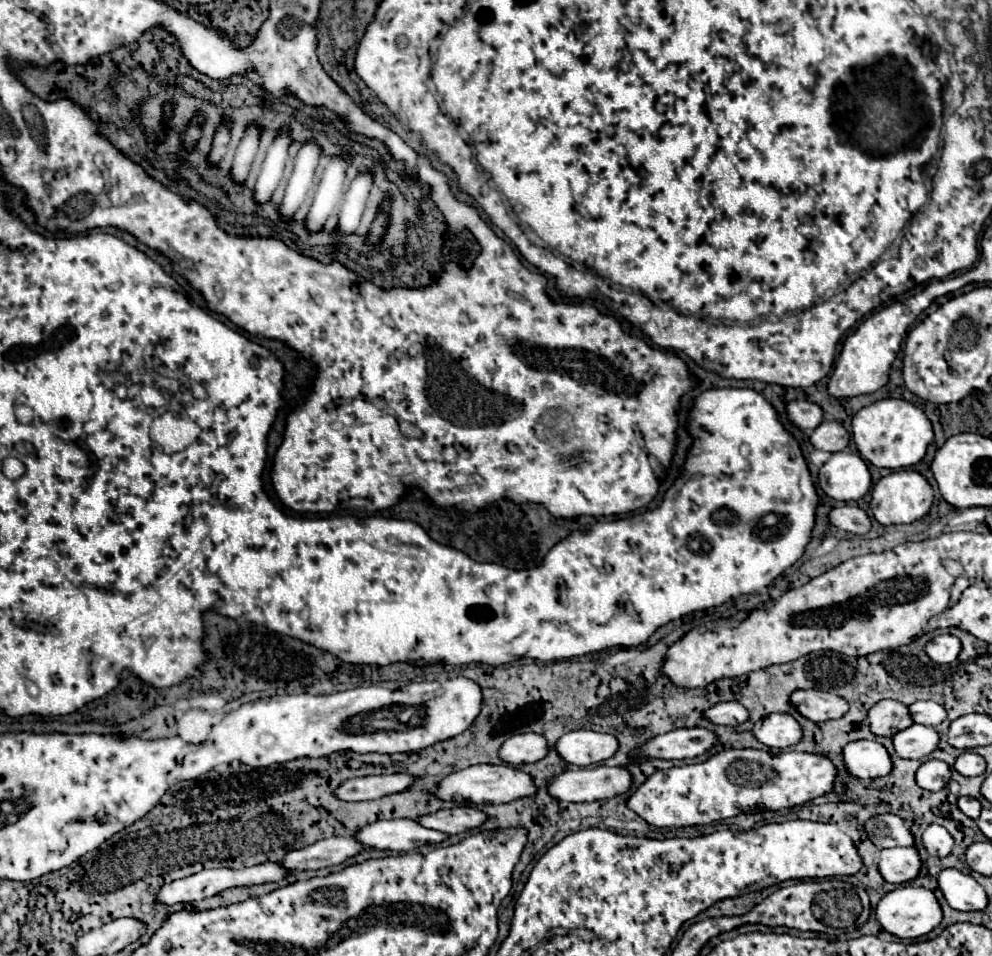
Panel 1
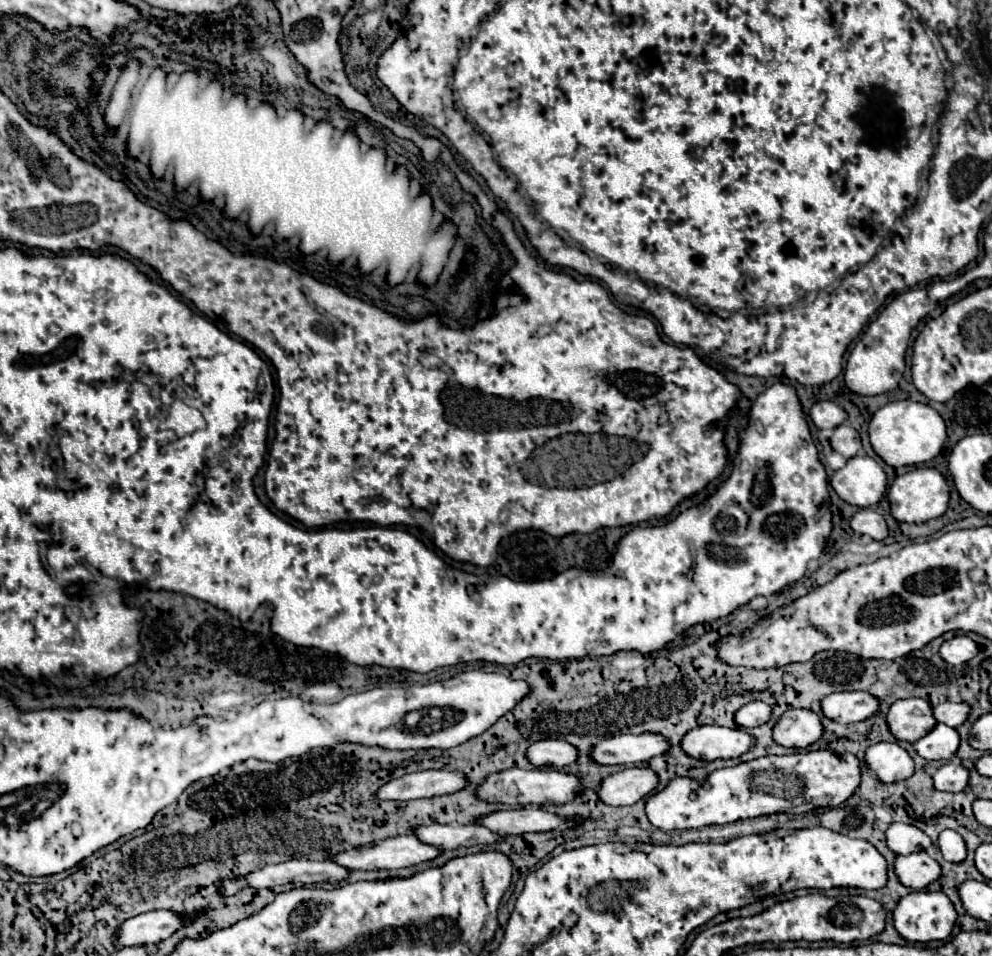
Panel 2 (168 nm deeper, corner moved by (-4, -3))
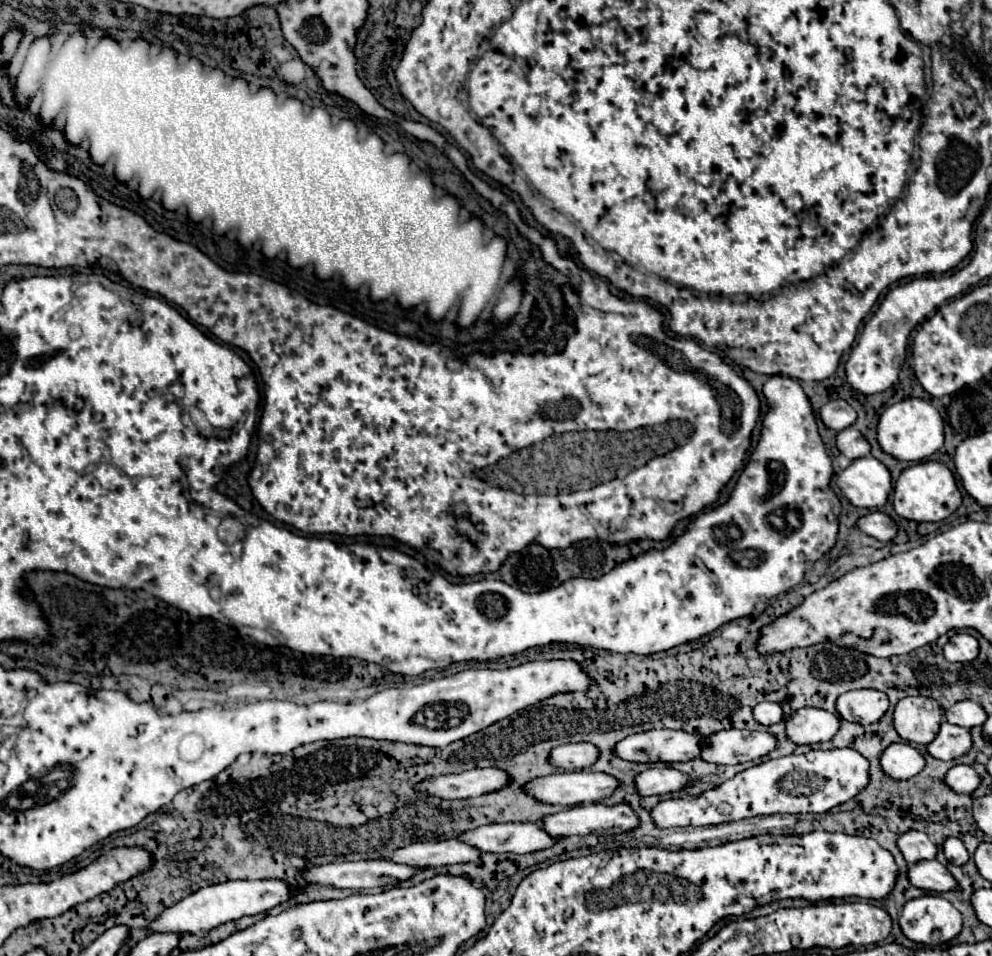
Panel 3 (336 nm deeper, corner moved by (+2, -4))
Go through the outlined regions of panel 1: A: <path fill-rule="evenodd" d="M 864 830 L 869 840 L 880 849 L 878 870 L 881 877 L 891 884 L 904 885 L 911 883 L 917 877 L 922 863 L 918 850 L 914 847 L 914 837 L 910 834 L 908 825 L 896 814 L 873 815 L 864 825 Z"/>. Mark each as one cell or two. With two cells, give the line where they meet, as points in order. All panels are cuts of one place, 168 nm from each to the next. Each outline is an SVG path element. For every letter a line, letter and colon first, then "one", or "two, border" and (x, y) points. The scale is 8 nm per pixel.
A: two, border (913, 846), (896, 846), (880, 849)

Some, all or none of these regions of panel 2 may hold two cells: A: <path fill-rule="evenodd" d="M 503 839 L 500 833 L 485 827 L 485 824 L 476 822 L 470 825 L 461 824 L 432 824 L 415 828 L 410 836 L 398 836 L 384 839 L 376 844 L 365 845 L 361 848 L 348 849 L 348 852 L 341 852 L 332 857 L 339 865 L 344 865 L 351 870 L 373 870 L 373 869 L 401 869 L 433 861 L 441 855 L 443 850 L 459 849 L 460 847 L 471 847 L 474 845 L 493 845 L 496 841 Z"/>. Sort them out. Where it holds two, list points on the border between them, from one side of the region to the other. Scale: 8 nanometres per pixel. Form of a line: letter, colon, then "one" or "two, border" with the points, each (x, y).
A: two, border (412, 833), (424, 842), (435, 844), (442, 850)

